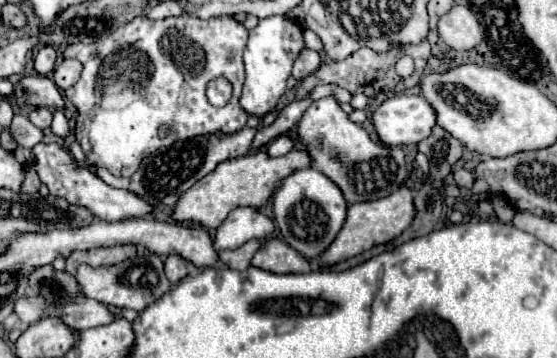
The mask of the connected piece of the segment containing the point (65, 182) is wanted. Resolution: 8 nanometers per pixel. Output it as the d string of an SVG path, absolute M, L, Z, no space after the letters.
M55 141L39 143L33 147L33 155L37 157L37 173L43 185L49 187L49 193L55 197L63 197L69 203L83 205L91 209L103 221L125 221L127 217L147 217L153 211L153 203L135 197L135 193L127 189L109 187L101 177L97 177L87 165L79 165L65 147L59 147Z

